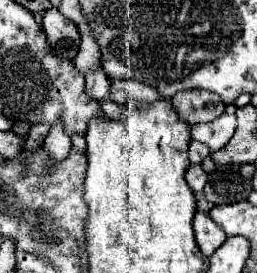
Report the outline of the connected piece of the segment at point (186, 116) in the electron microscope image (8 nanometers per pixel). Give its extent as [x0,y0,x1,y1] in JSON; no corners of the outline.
[170,90,224,126]

